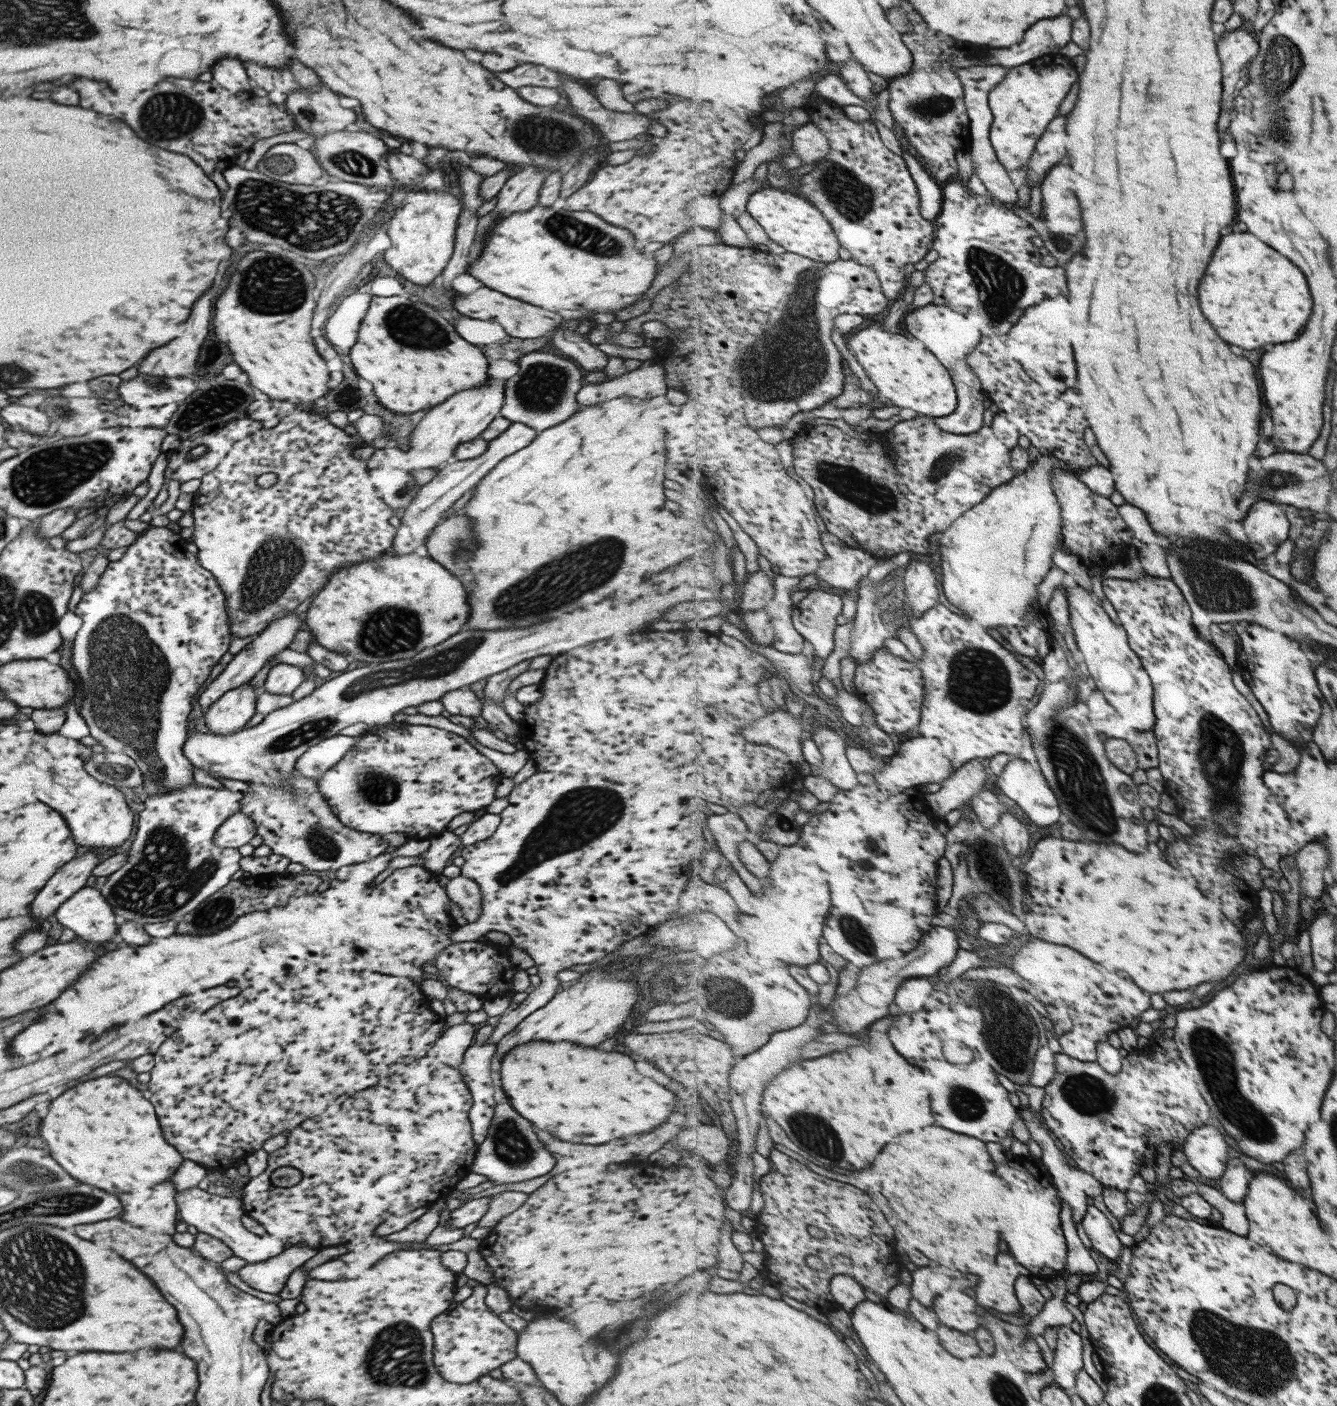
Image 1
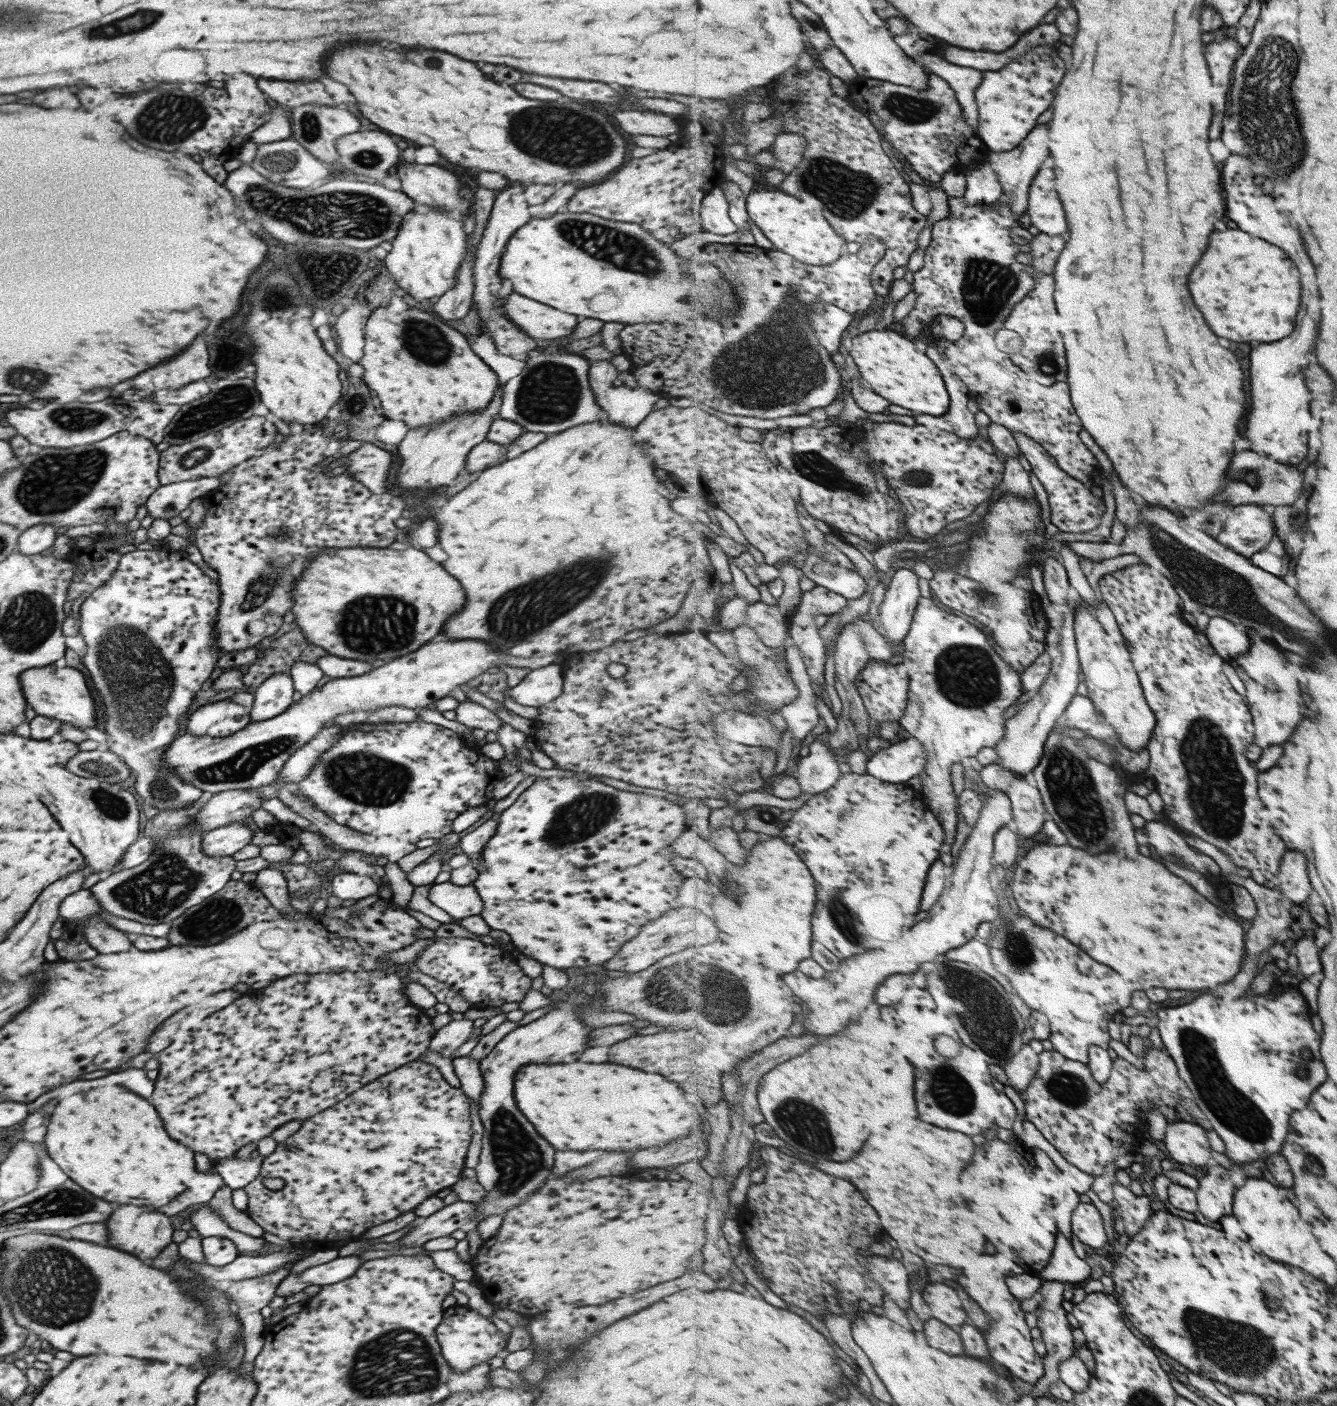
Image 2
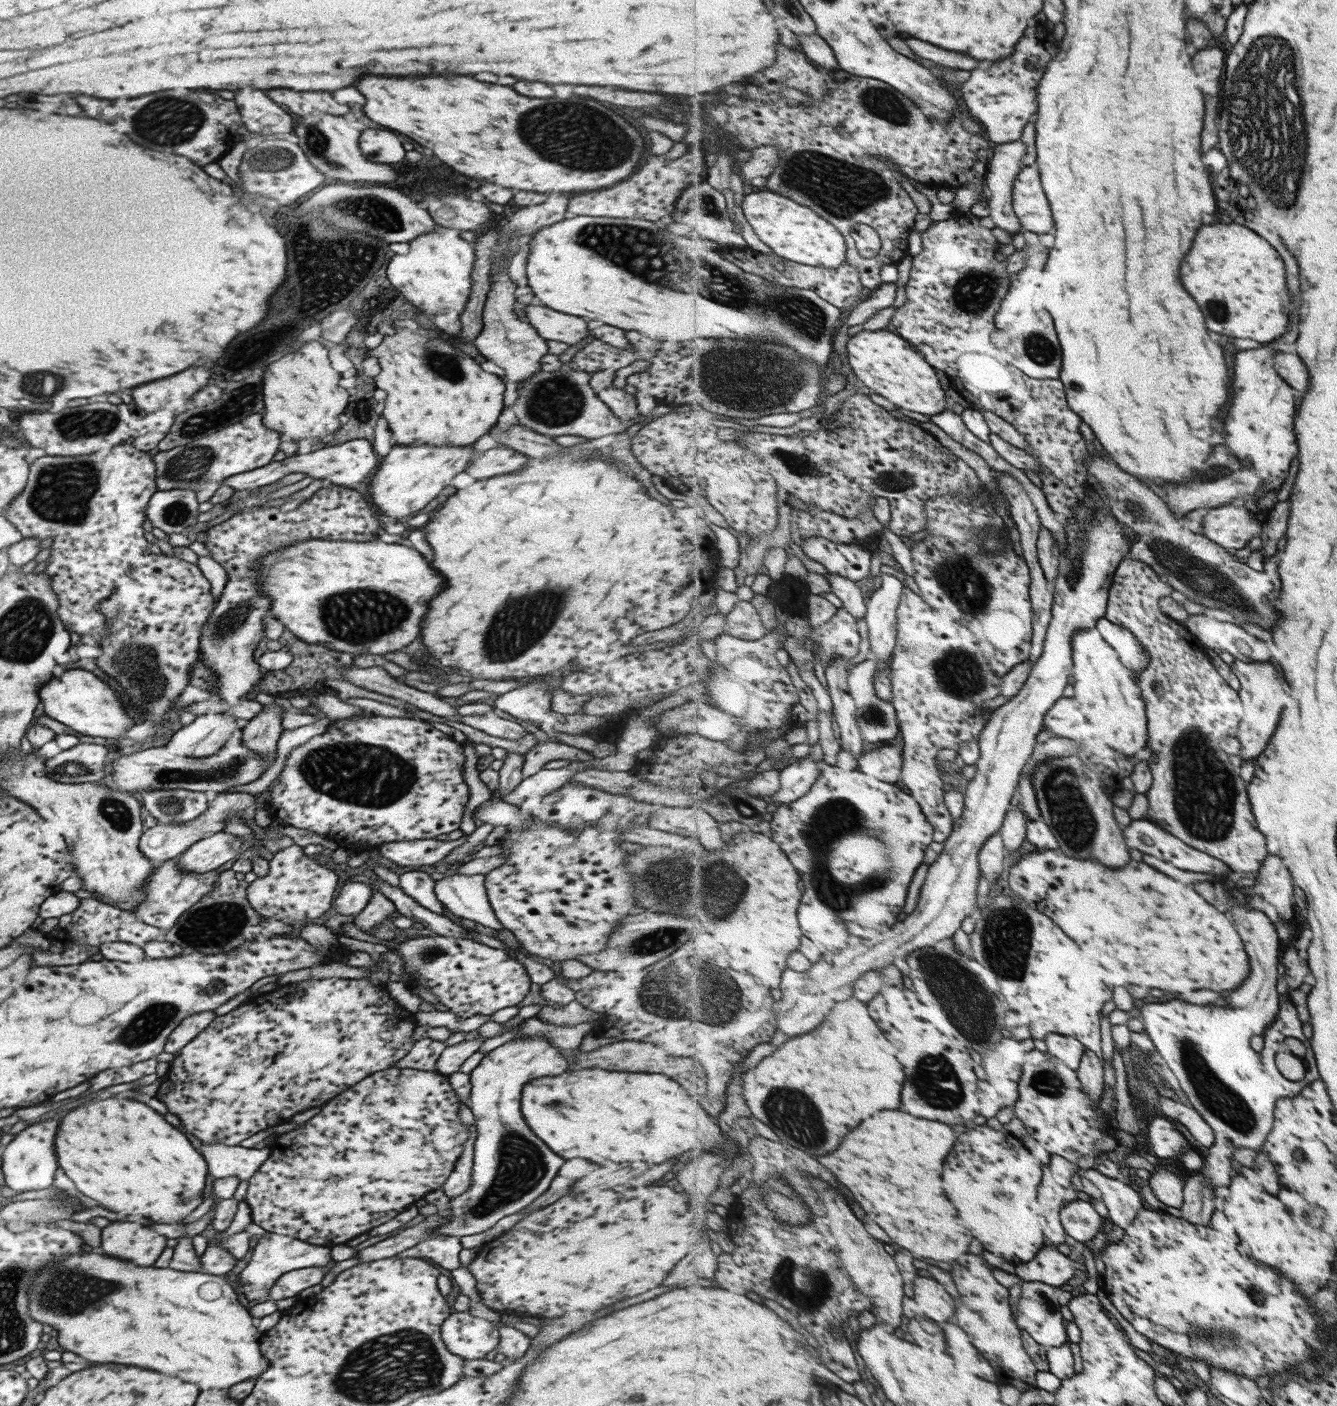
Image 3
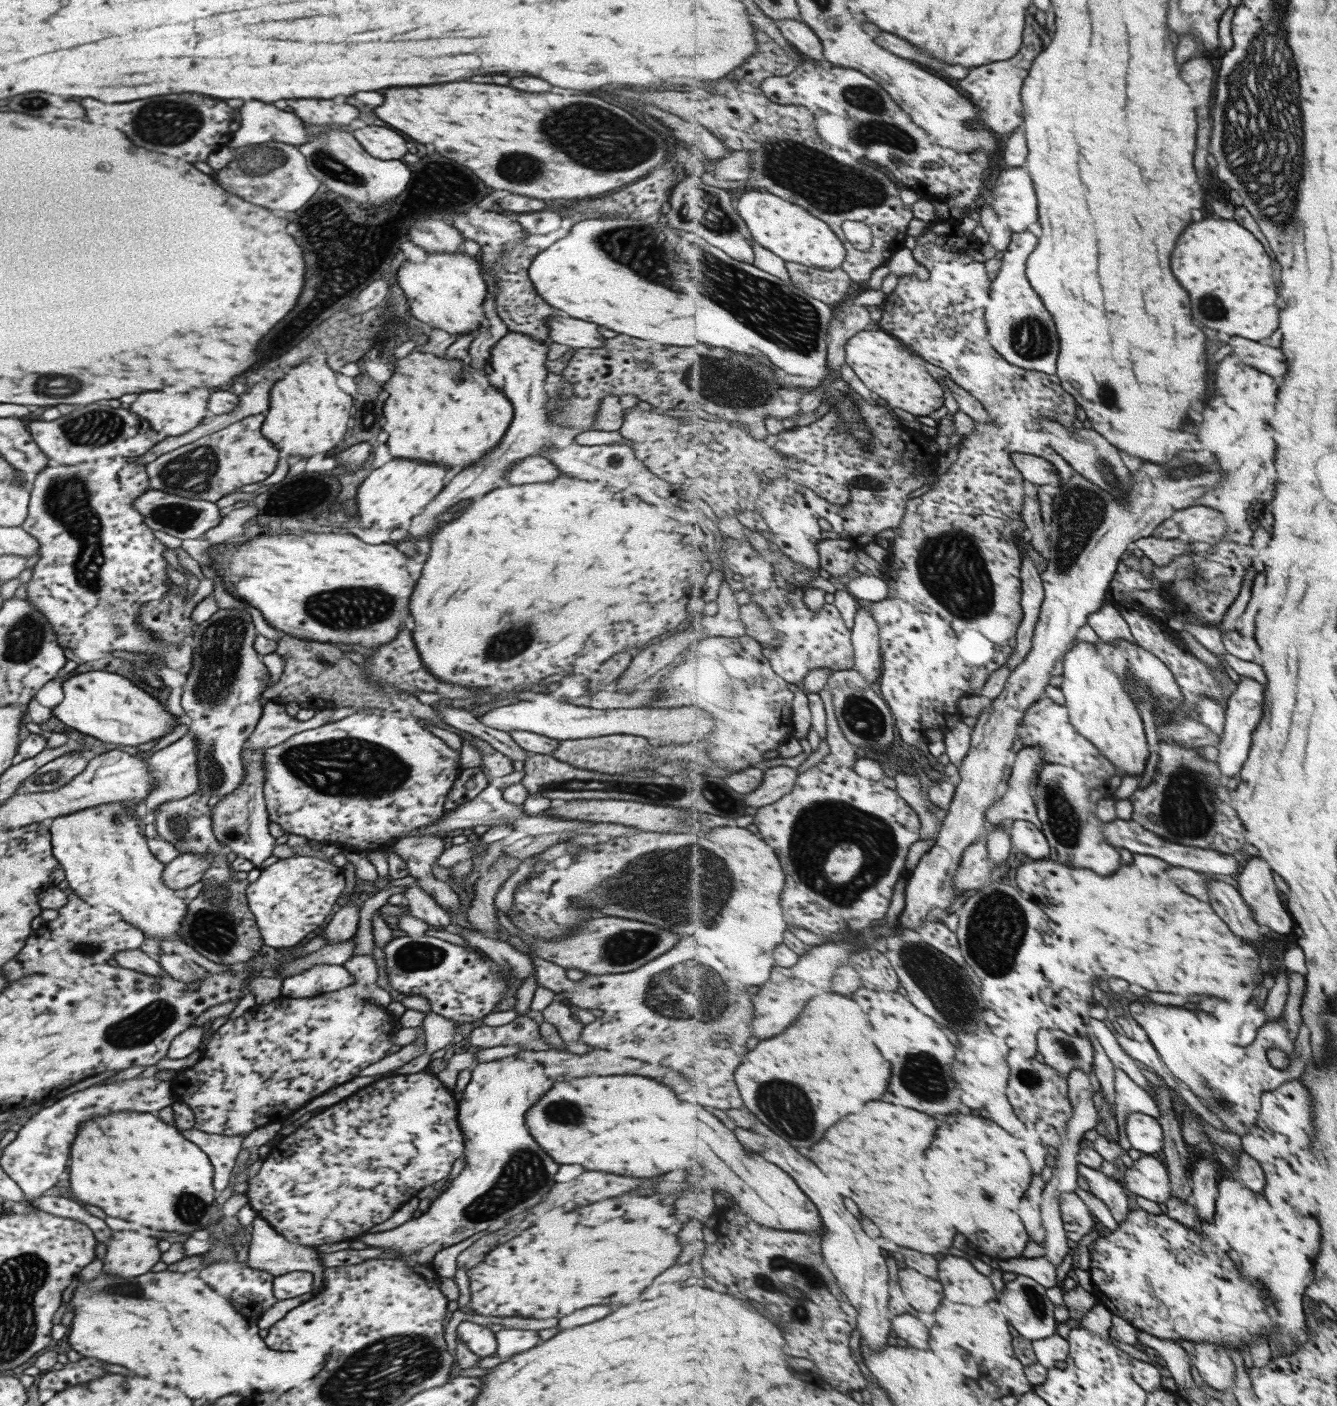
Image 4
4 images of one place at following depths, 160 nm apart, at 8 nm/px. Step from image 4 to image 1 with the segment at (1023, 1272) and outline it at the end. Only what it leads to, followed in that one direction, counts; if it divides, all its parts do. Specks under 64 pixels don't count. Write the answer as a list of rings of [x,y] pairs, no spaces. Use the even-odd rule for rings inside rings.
[[[1062,1202],[1062,1225],[1066,1233],[1066,1239],[1070,1254],[1068,1255],[1068,1263],[1064,1274],[1087,1275],[1091,1278],[1097,1272],[1098,1264],[1090,1248],[1083,1244],[1083,1240],[1077,1234],[1077,1223],[1073,1220],[1073,1208],[1068,1202]]]

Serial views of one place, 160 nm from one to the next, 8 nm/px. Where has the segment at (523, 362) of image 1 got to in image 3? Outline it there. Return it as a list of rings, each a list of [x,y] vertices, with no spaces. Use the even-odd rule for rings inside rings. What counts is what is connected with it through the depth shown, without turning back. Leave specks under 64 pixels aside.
[[[562,362],[559,370],[545,372],[536,370],[534,375],[518,382],[516,397],[510,410],[516,422],[537,434],[553,436],[582,436],[599,438],[627,430],[630,421],[621,421],[596,397],[589,387],[590,374],[570,369],[569,362]]]

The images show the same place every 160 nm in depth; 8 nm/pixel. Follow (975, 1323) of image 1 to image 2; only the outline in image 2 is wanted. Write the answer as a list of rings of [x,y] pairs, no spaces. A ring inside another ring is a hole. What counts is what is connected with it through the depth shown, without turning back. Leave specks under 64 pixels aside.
[[[929,1284],[924,1289],[923,1296],[931,1307],[935,1319],[957,1328],[969,1322],[970,1316],[963,1306],[960,1294],[951,1286]]]

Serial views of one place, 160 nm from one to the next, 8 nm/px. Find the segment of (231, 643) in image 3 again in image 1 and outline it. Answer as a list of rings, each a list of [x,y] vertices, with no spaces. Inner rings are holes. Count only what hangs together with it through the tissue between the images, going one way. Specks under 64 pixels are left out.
[[[299,402],[296,408],[290,412],[279,412],[275,414],[278,418],[277,424],[272,428],[261,427],[258,431],[245,435],[236,440],[225,454],[225,458],[219,462],[217,468],[200,479],[200,486],[193,495],[193,504],[190,508],[190,515],[193,518],[191,542],[197,547],[197,564],[208,570],[217,581],[221,593],[225,600],[225,610],[227,613],[230,634],[233,637],[243,638],[252,634],[259,634],[272,620],[291,613],[296,606],[308,597],[315,595],[338,568],[357,564],[371,560],[380,556],[387,548],[390,549],[392,540],[396,534],[396,529],[388,524],[393,511],[390,505],[385,505],[377,493],[369,487],[366,476],[365,461],[357,460],[351,456],[351,452],[356,448],[352,446],[353,437],[343,429],[335,427],[327,421],[326,417],[320,417],[307,405]],[[273,473],[278,478],[277,482],[270,488],[259,488],[256,486],[256,479],[261,474]]]

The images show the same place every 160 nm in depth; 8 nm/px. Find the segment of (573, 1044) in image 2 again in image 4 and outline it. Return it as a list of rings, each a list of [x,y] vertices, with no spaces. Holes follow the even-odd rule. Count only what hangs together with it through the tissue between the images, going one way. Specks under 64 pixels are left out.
[[[504,1057],[503,1060],[498,1059],[497,1062],[493,1060],[493,1062],[485,1061],[477,1063],[475,1068],[473,1068],[470,1072],[470,1080],[462,1090],[462,1099],[457,1101],[456,1105],[456,1109],[458,1110],[456,1118],[458,1128],[461,1130],[463,1136],[465,1136],[464,1149],[462,1152],[465,1161],[463,1170],[461,1170],[461,1172],[450,1182],[450,1185],[443,1190],[436,1199],[430,1202],[427,1211],[422,1213],[419,1218],[406,1220],[403,1224],[401,1224],[401,1226],[385,1232],[362,1233],[356,1237],[357,1240],[359,1240],[359,1242],[363,1242],[363,1244],[369,1244],[369,1246],[375,1246],[375,1248],[393,1248],[393,1250],[397,1250],[397,1252],[401,1250],[399,1254],[401,1254],[401,1260],[406,1265],[419,1264],[426,1266],[429,1262],[431,1262],[433,1255],[442,1248],[447,1248],[448,1246],[451,1246],[451,1244],[457,1244],[457,1242],[465,1240],[465,1238],[471,1236],[473,1233],[481,1232],[481,1230],[489,1229],[493,1226],[497,1227],[507,1220],[510,1221],[514,1218],[518,1218],[524,1214],[526,1211],[525,1208],[535,1206],[535,1204],[541,1200],[541,1194],[543,1194],[543,1192],[547,1192],[547,1190],[552,1187],[551,1184],[554,1182],[553,1175],[557,1172],[558,1164],[550,1156],[547,1156],[547,1153],[542,1148],[539,1148],[538,1144],[535,1144],[532,1136],[529,1136],[529,1131],[524,1123],[524,1114],[525,1111],[543,1094],[543,1092],[545,1092],[548,1088],[551,1088],[551,1084],[553,1084],[553,1078],[545,1076],[545,1068],[543,1068],[541,1064],[529,1064],[527,1060],[515,1060],[514,1057]]]

